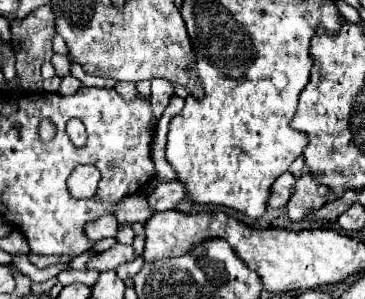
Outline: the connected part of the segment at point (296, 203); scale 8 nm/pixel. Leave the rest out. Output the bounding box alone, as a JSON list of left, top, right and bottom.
[287,173,325,221]

